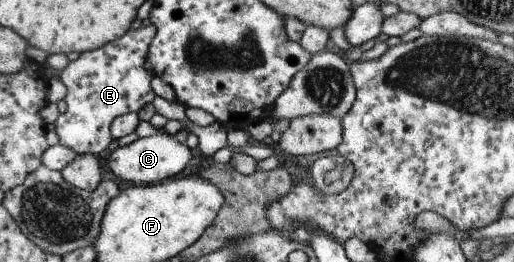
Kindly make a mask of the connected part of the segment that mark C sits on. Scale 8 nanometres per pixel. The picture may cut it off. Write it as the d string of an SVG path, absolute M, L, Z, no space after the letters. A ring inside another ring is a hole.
M154 134L114 148L107 157L107 167L116 179L124 183L150 185L160 179L178 175L188 165L191 157L190 149L185 144L178 143L169 134Z

